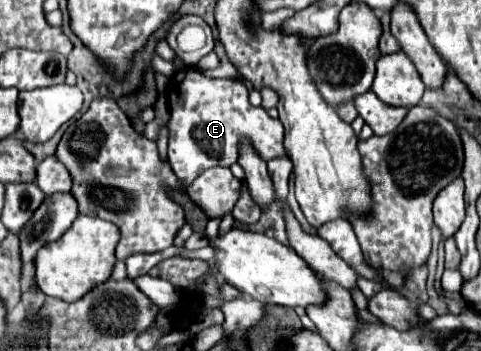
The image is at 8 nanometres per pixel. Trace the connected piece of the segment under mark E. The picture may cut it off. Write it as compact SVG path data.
M182 69L180 73L176 73L176 79L168 81L166 97L168 97L168 109L170 109L168 161L172 165L172 171L176 173L176 177L184 185L190 185L200 173L204 173L210 167L216 167L216 165L230 167L232 163L236 163L236 159L238 159L238 143L240 143L242 137L248 137L252 141L254 149L258 151L258 155L264 161L288 155L286 149L284 149L284 127L282 127L280 119L272 119L262 107L250 105L248 89L238 81L210 79L210 77L204 77L202 73L198 75L196 69Z

